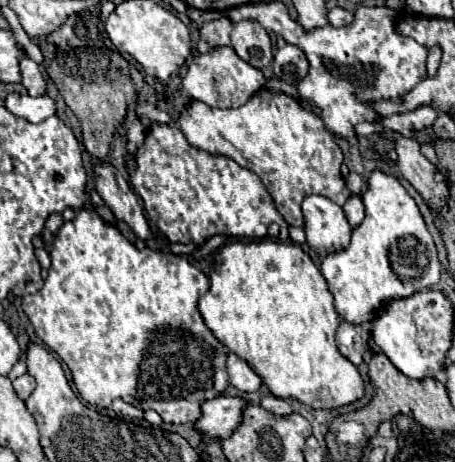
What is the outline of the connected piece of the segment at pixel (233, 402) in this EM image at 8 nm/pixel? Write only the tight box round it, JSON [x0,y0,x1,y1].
[195,396,249,440]

